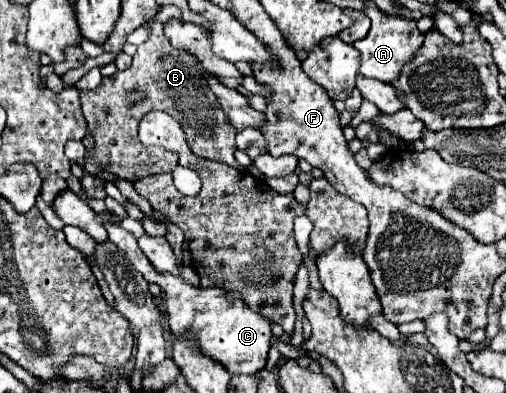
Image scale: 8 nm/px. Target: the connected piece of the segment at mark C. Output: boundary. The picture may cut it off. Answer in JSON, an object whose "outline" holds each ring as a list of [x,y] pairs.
{"outline":[[[105,212],[105,214],[99,214],[99,218],[103,220],[103,226],[105,226],[107,234],[109,234],[109,240],[111,240],[121,252],[127,254],[127,258],[129,258],[129,262],[135,266],[135,270],[141,272],[141,274],[147,278],[147,282],[155,282],[155,284],[159,284],[159,286],[163,288],[163,292],[165,292],[165,308],[167,308],[167,314],[169,314],[169,328],[171,328],[171,332],[173,332],[175,336],[179,336],[179,334],[191,330],[191,332],[197,336],[197,340],[199,340],[201,352],[203,352],[205,356],[211,356],[213,360],[221,362],[221,364],[227,368],[227,372],[231,372],[231,374],[257,374],[259,370],[265,368],[265,364],[267,364],[267,352],[269,352],[271,338],[273,338],[273,332],[271,332],[271,324],[273,324],[273,322],[271,322],[269,318],[257,314],[257,312],[251,310],[243,300],[233,298],[231,292],[227,292],[227,290],[223,290],[223,288],[195,288],[195,286],[187,284],[183,278],[173,278],[171,274],[157,274],[157,272],[153,270],[151,262],[145,258],[145,254],[143,254],[141,248],[137,246],[137,238],[135,238],[131,232],[127,232],[119,222],[111,220],[111,218],[115,218],[115,216],[111,216],[109,212]]]}

